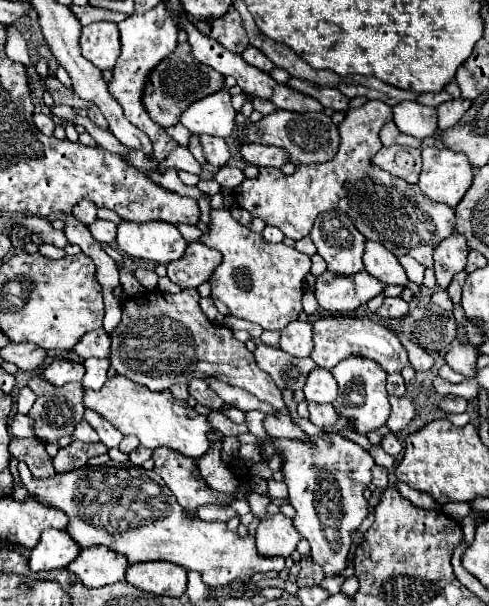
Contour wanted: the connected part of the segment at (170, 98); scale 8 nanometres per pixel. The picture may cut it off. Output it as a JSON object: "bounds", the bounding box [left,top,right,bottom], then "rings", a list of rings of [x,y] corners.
{"bounds":[141,33,223,127],"rings":[[[179,33],[177,49],[169,57],[161,59],[151,69],[151,73],[147,77],[147,83],[145,83],[145,89],[143,89],[141,101],[143,101],[143,107],[147,109],[149,117],[157,125],[171,127],[171,125],[177,125],[179,123],[181,113],[193,101],[197,101],[197,99],[201,99],[205,95],[211,95],[211,93],[215,93],[219,89],[223,89],[223,77],[215,69],[211,69],[211,67],[195,61],[195,57],[191,53],[191,47],[189,47],[189,43],[185,39],[185,33]]]}

